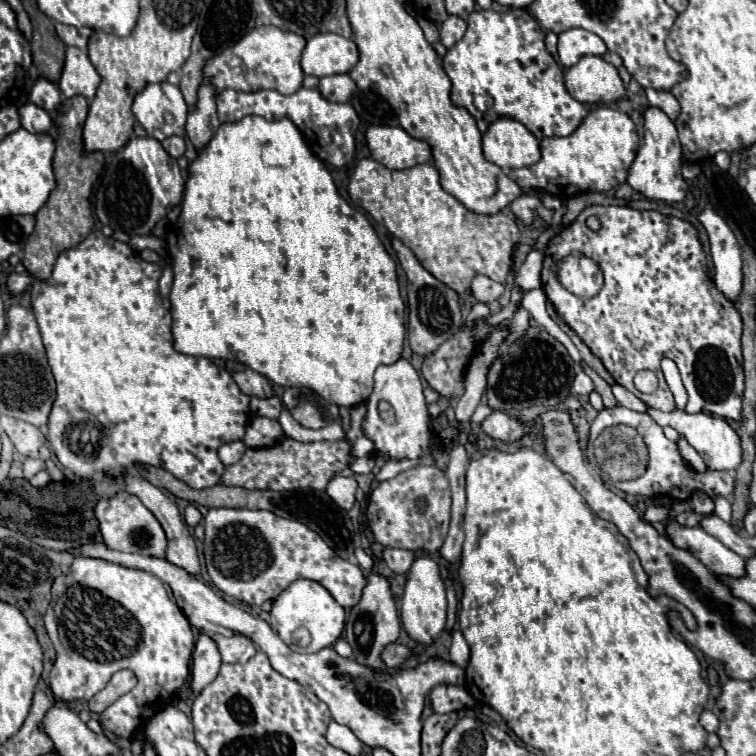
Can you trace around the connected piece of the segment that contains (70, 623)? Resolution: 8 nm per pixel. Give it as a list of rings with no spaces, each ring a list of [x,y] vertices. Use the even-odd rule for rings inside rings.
[[[76,557],[70,573],[54,579],[52,601],[44,615],[44,627],[56,649],[56,659],[50,671],[50,689],[58,699],[90,699],[94,693],[104,689],[110,677],[120,669],[130,669],[138,677],[138,683],[130,693],[122,695],[100,713],[100,725],[112,731],[116,737],[132,739],[150,717],[168,705],[168,701],[190,677],[190,659],[194,647],[192,627],[180,607],[168,597],[164,583],[146,571],[120,567],[102,559]]]

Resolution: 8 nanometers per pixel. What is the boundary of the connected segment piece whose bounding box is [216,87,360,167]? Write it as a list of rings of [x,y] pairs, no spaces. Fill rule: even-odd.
[[[226,89],[216,97],[218,117],[222,123],[236,123],[246,115],[262,115],[264,119],[282,119],[288,117],[304,135],[312,153],[334,167],[346,165],[354,157],[354,131],[358,129],[358,115],[350,103],[330,103],[318,89],[298,89],[292,95],[282,95],[278,91],[256,91],[256,93],[236,93]]]

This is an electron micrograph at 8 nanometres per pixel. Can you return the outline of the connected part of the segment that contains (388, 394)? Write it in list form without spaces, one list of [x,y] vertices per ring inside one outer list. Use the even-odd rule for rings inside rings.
[[[400,359],[394,365],[380,365],[374,375],[374,391],[366,401],[366,417],[362,421],[364,435],[374,443],[374,449],[386,455],[390,461],[402,459],[422,459],[424,455],[436,449],[434,433],[430,431],[430,415],[426,411],[426,401],[422,397],[422,383],[418,371],[406,361]],[[386,401],[392,409],[380,415],[380,403]]]

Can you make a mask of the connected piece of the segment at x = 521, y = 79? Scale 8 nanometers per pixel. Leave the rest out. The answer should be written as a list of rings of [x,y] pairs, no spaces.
[[[478,9],[470,13],[466,22],[466,35],[442,57],[444,71],[452,81],[452,103],[456,107],[468,109],[468,113],[479,120],[483,116],[474,105],[474,95],[490,95],[494,99],[494,111],[498,113],[498,117],[512,117],[524,123],[536,139],[572,135],[588,111],[580,101],[574,101],[568,95],[562,79],[564,71],[546,51],[544,29],[538,25],[538,21],[524,9],[510,9],[504,13],[496,13],[492,9]]]

